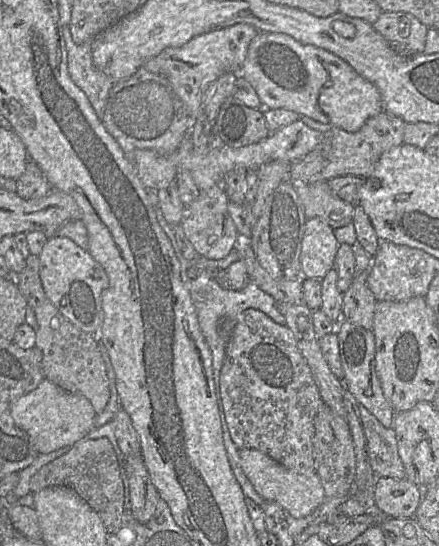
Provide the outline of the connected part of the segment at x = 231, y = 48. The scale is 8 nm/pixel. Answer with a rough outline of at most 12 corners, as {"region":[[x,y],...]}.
{"region":[[212,30],[142,67],[166,77],[191,119],[202,83],[239,72],[259,31]]}

